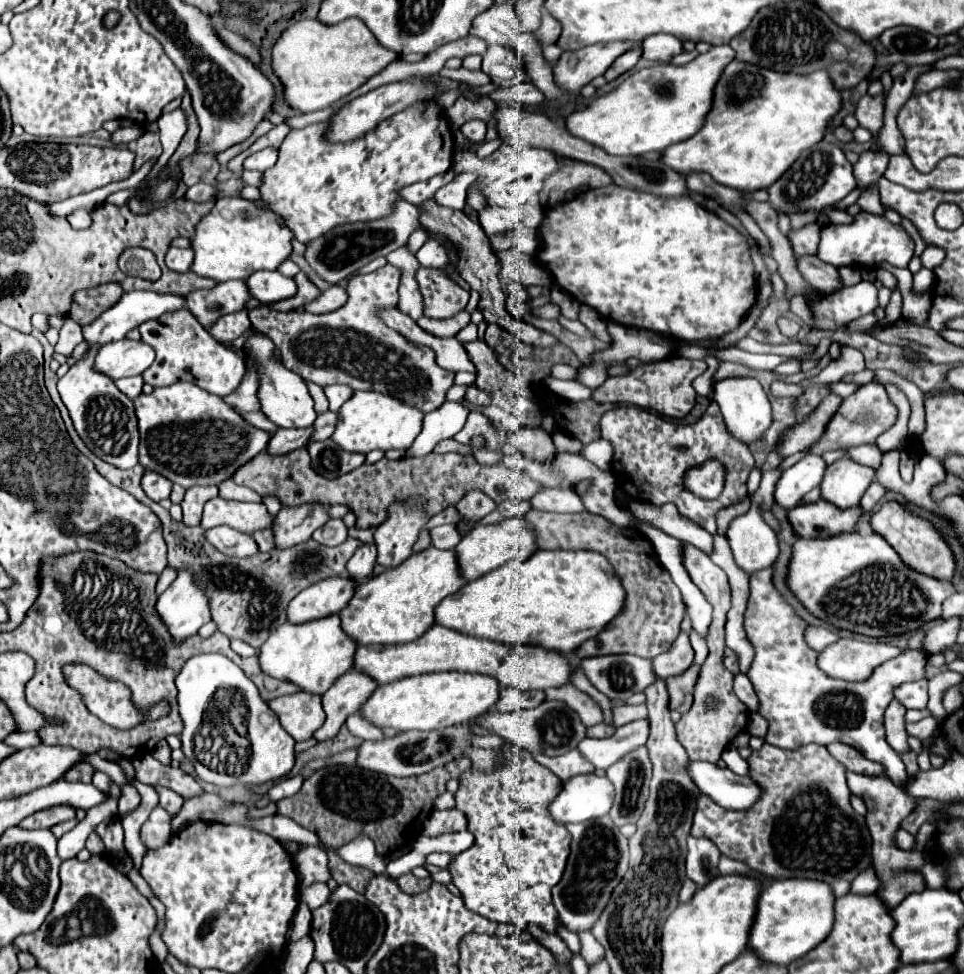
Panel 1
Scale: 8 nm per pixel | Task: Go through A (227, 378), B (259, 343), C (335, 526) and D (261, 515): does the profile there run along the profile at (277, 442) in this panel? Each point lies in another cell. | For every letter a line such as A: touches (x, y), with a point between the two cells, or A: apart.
A: apart
B: touches (295, 427)
C: apart
D: apart

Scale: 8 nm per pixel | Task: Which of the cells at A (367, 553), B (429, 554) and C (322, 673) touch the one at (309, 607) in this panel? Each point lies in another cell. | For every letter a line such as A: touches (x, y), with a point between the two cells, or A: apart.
A: touches (352, 577)
B: touches (350, 599)
C: touches (312, 620)

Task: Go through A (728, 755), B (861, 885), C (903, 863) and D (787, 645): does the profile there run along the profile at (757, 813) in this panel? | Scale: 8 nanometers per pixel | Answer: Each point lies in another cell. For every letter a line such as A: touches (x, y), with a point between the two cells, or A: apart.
A: touches (748, 767)
B: touches (860, 871)
C: touches (870, 836)
D: touches (794, 749)

